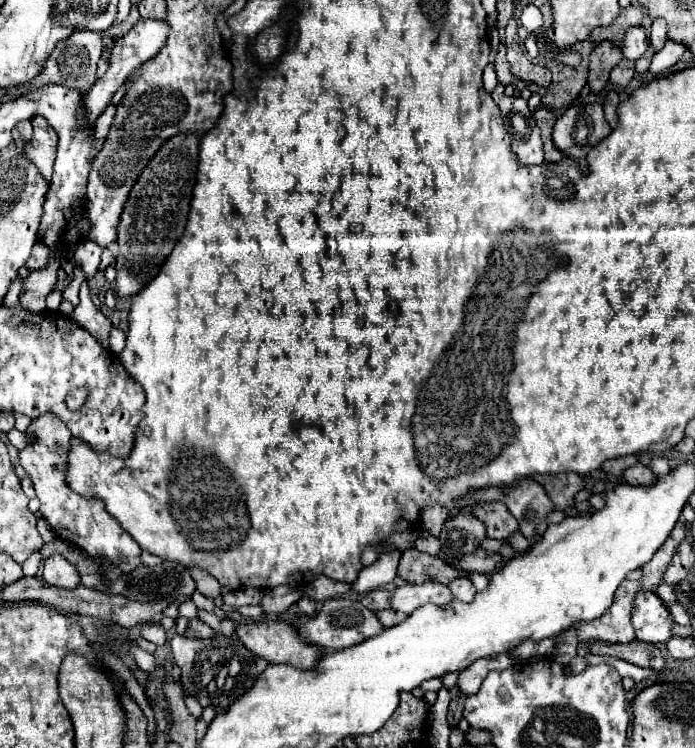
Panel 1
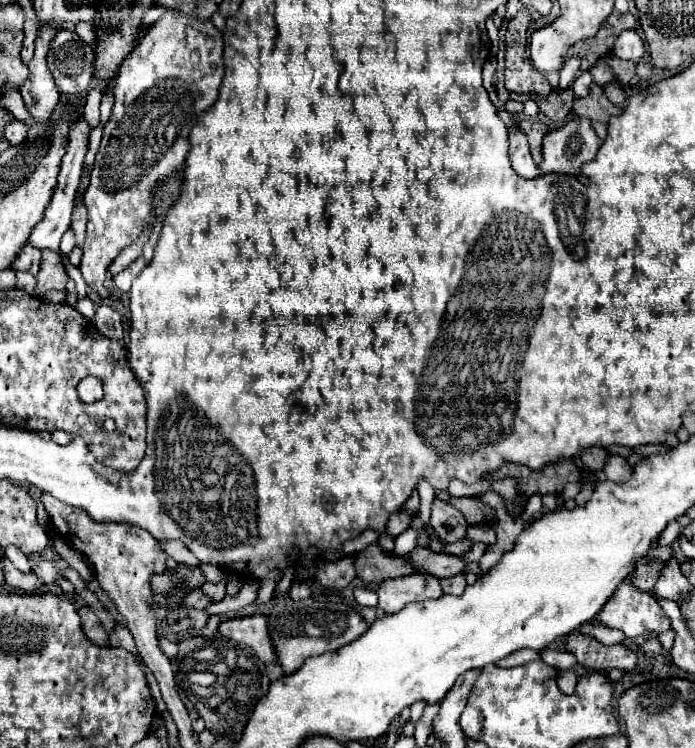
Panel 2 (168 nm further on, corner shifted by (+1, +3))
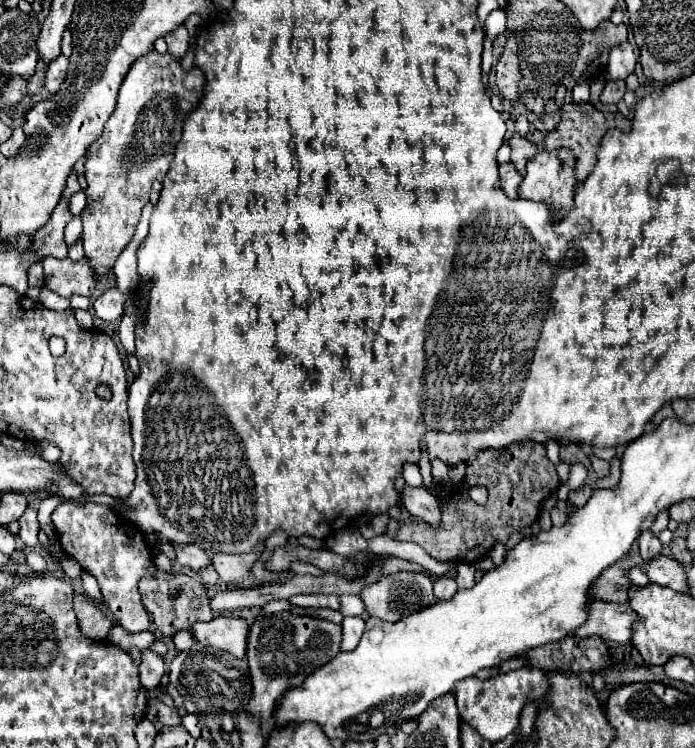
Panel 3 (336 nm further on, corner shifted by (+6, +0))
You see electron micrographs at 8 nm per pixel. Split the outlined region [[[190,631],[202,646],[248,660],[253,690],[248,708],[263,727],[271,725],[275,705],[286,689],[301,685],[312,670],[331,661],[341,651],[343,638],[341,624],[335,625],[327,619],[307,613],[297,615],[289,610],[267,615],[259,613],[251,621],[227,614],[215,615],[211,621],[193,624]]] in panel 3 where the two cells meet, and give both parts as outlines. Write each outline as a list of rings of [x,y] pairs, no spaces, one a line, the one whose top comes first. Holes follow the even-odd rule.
[[[289,610],[267,615],[259,613],[250,621],[246,660],[251,672],[253,696],[248,708],[263,727],[271,725],[275,705],[286,689],[301,685],[312,670],[331,661],[341,651],[342,638],[341,624],[335,625],[307,613],[297,615]]]
[[[227,614],[215,615],[211,621],[193,624],[190,631],[202,646],[222,650],[238,658],[247,657],[249,620]]]

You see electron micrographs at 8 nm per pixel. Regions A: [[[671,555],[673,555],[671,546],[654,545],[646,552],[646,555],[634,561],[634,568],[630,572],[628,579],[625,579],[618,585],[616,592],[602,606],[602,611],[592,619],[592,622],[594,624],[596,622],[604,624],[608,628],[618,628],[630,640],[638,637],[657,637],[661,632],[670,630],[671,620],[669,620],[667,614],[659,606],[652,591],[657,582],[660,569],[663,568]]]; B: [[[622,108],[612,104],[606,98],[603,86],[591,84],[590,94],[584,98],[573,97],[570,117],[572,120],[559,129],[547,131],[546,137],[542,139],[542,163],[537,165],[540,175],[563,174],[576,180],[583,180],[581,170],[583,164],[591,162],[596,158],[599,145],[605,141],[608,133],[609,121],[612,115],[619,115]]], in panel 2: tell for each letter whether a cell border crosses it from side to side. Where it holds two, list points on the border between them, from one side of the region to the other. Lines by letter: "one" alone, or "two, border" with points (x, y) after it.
A: two, border (627, 579), (638, 589), (651, 592)
B: two, border (572, 116), (585, 117), (600, 143)

